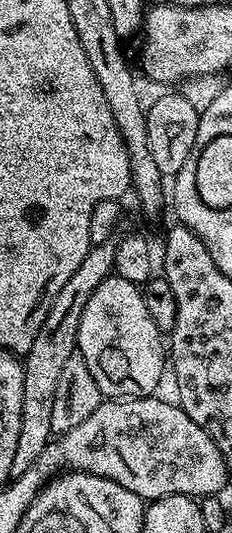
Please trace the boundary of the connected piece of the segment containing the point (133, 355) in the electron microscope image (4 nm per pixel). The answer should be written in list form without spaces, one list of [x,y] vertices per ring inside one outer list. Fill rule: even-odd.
[[[113,273],[94,289],[94,293],[90,293],[90,301],[86,301],[86,309],[82,309],[76,350],[86,361],[86,369],[90,369],[94,381],[98,381],[101,396],[132,397],[137,393],[160,391],[160,378],[166,375],[166,343],[160,339],[163,339],[162,333],[146,310],[143,290],[137,284]]]

